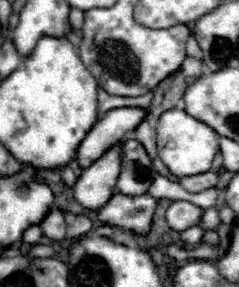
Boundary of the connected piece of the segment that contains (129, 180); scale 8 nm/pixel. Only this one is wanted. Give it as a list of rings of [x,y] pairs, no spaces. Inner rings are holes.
[[[128,138],[122,144],[122,172],[116,188],[126,196],[142,196],[154,182],[156,172],[152,168],[152,160],[146,154],[144,146]]]

